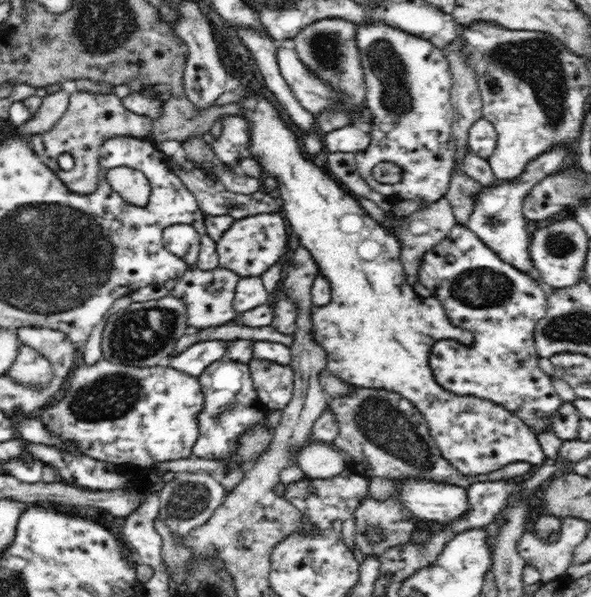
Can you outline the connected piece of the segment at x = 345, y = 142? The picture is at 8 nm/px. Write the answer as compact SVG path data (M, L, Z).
M351 123L323 136L326 153L365 153L371 143L369 131Z

